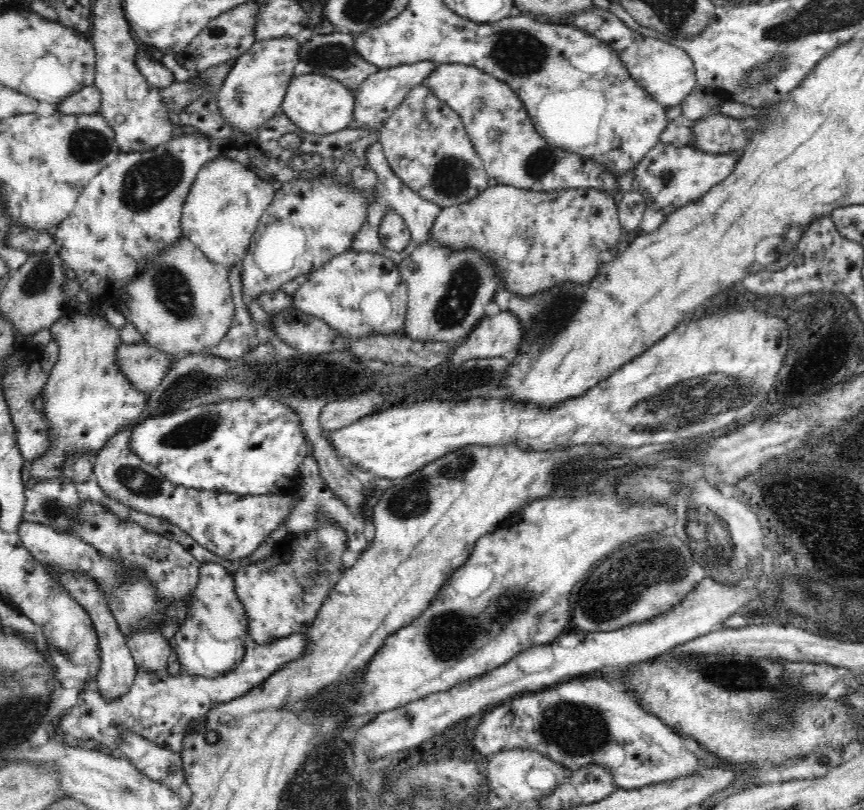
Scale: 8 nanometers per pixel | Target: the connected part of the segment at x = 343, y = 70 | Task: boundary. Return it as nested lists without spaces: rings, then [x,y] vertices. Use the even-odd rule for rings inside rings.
[[[334,31],[332,34],[314,34],[310,36],[310,40],[304,40],[302,34],[298,38],[302,42],[300,42],[300,64],[296,66],[296,72],[293,72],[296,76],[306,74],[306,66],[310,66],[312,73],[329,76],[355,92],[370,75],[378,72],[378,67],[366,62],[356,51],[354,34]]]

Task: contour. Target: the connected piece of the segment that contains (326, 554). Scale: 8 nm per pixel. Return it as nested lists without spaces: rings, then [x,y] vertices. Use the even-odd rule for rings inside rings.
[[[319,512],[316,514],[316,521],[319,523],[316,531],[288,534],[275,544],[268,560],[258,561],[236,570],[235,591],[247,614],[249,635],[256,644],[268,644],[282,636],[290,636],[294,633],[304,635],[308,632],[318,610],[327,600],[329,590],[342,576],[342,554],[348,550],[346,531],[334,527],[329,522],[329,518]]]

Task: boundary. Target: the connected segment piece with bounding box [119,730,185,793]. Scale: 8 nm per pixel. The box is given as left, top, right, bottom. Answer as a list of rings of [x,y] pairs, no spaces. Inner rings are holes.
[[[129,730],[120,739],[119,749],[142,774],[178,792],[185,782],[181,753],[157,746]]]

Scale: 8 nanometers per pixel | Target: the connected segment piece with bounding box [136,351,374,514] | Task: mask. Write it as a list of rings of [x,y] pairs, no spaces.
[[[334,351],[325,352],[320,354],[302,354],[297,353],[291,358],[280,358],[278,361],[274,361],[267,369],[256,371],[256,369],[250,369],[248,363],[244,361],[230,361],[222,357],[217,357],[212,354],[196,354],[185,355],[175,360],[175,363],[170,365],[167,375],[162,379],[162,382],[151,393],[147,394],[146,408],[144,412],[140,414],[140,418],[136,420],[143,421],[145,418],[157,417],[160,415],[170,415],[171,413],[178,412],[182,409],[194,408],[200,404],[214,404],[214,402],[222,402],[222,400],[250,400],[250,398],[258,397],[270,397],[272,400],[283,402],[285,405],[289,405],[291,409],[300,417],[300,424],[302,432],[307,438],[307,442],[310,445],[310,455],[315,458],[320,467],[320,473],[325,483],[330,486],[332,493],[338,497],[338,499],[344,501],[344,504],[356,512],[361,514],[362,506],[366,496],[362,482],[358,480],[358,476],[354,476],[354,472],[348,470],[348,464],[344,460],[340,460],[340,456],[334,451],[334,445],[330,441],[330,433],[325,431],[321,427],[319,421],[320,412],[324,408],[325,404],[332,401],[344,400],[346,396],[356,396],[366,390],[370,390],[370,386],[374,384],[374,370],[370,370],[368,366],[364,364],[361,358],[352,355],[346,351]]]

